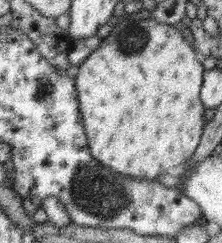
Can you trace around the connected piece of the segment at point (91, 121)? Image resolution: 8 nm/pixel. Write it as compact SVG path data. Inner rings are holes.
M128 18L117 24L110 35L99 45L100 48L94 50L94 52L88 56L87 60L84 60L82 65L78 67L76 78L74 78L82 126L84 126L87 145L91 155L114 172L124 176L136 177L137 179L156 179L167 168L178 166L178 164L184 162L187 163L197 149L202 137L203 129L205 128L204 113L206 109L200 98L205 69L198 61L198 52L195 51L190 40L184 39L176 26L160 24L160 22L156 22L156 20L153 19L135 21Z

